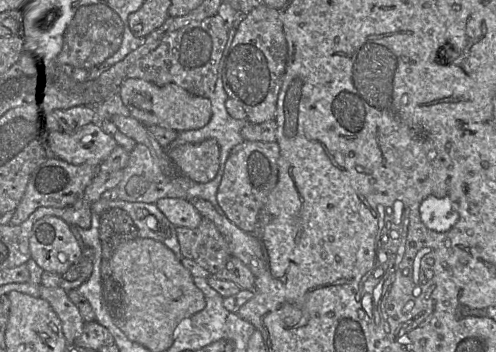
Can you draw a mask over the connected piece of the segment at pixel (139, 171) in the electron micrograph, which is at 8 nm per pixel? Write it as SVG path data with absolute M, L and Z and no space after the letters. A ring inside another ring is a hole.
M137 143L129 152L128 162L123 168L123 178L117 185L118 199L127 202L156 203L163 198L180 198L190 202L200 198L210 202L218 213L224 215L216 196L224 170L225 166L220 166L215 178L207 183L196 183L178 171L175 175L166 175L155 162L148 147Z

